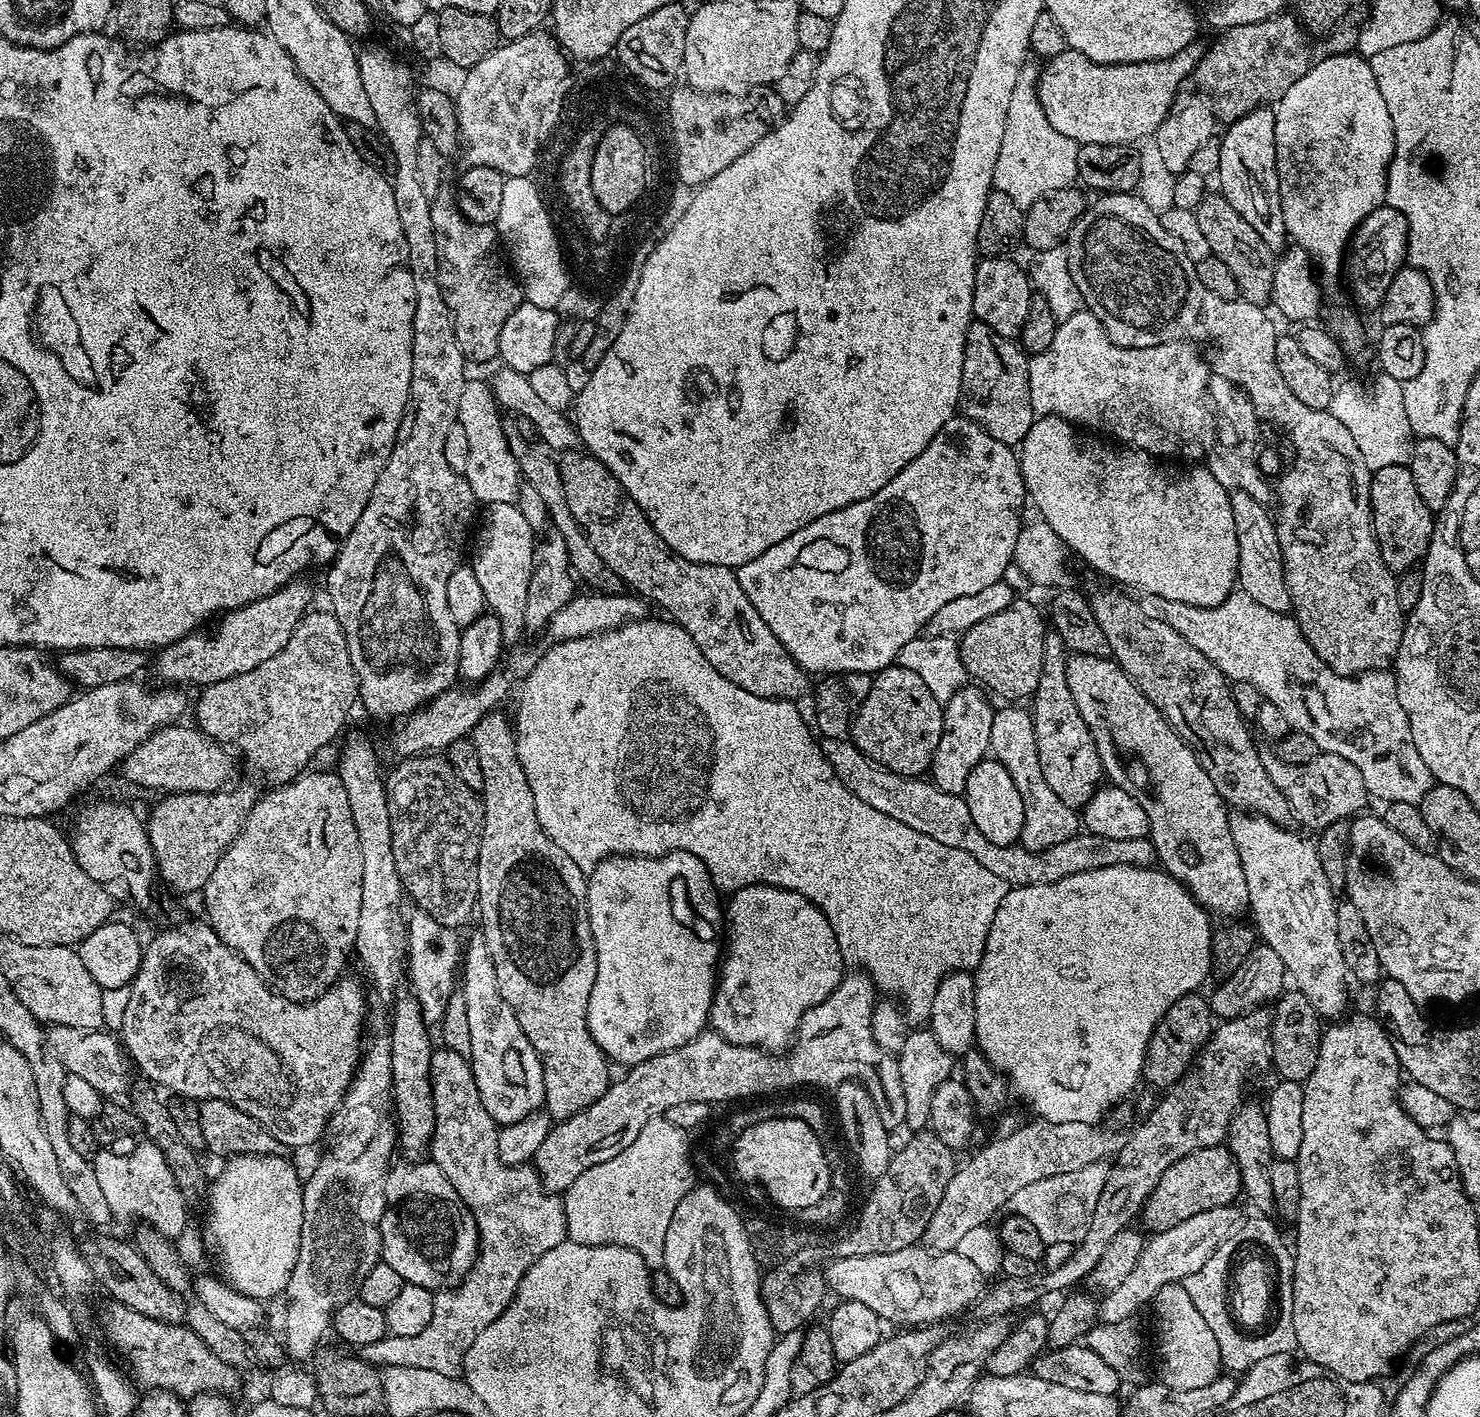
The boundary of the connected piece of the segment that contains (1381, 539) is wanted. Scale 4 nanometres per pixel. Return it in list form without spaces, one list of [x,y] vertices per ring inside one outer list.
[[[1407,464],[1373,471],[1370,506],[1372,529],[1386,566],[1397,574],[1413,571],[1423,561],[1432,541],[1434,512],[1426,506],[1426,502],[1422,502],[1422,497],[1414,487],[1414,474],[1410,474]]]

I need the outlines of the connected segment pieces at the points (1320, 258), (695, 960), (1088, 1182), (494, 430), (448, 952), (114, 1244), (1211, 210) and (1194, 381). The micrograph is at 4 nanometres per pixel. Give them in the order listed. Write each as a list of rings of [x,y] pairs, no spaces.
[[[1359,54],[1353,56],[1328,56],[1325,60],[1317,59],[1312,67],[1282,94],[1282,98],[1274,105],[1276,117],[1274,118],[1274,142],[1276,143],[1276,169],[1278,170],[1278,190],[1282,198],[1282,218],[1286,222],[1286,230],[1291,243],[1307,253],[1309,261],[1314,265],[1319,279],[1341,279],[1342,269],[1346,264],[1346,253],[1352,243],[1352,235],[1356,227],[1374,210],[1378,210],[1385,203],[1388,194],[1388,167],[1392,157],[1396,154],[1394,142],[1394,126],[1390,122],[1390,110],[1386,110],[1386,102],[1382,98],[1382,90],[1378,90],[1378,82],[1374,78],[1371,63]]]
[[[667,852],[664,856],[609,856],[600,861],[595,868],[591,869],[586,876],[588,882],[588,917],[590,918],[590,930],[594,934],[594,946],[596,947],[596,961],[598,970],[594,978],[594,986],[590,990],[588,1002],[588,1029],[598,1042],[598,1046],[608,1057],[609,1061],[631,1066],[641,1064],[666,1050],[674,1050],[678,1046],[686,1046],[695,1036],[705,1031],[708,1024],[703,1018],[704,996],[710,987],[710,973],[708,964],[714,954],[711,946],[702,946],[700,940],[692,936],[692,928],[701,929],[700,924],[708,928],[719,925],[721,921],[716,917],[716,908],[710,902],[708,892],[708,876],[702,875],[702,869],[697,861],[684,857],[682,854]]]
[[[1102,1159],[1090,1162],[1090,1166],[1082,1166],[1082,1170],[1070,1170],[1070,1174],[1054,1174],[1050,1178],[1030,1182],[1030,1186],[1022,1186],[1022,1190],[1018,1190],[1014,1198],[1010,1198],[1007,1207],[1011,1215],[1027,1218],[1038,1229],[1038,1235],[1042,1237],[1045,1246],[1075,1245],[1086,1235],[1092,1224],[1102,1186],[1106,1186],[1109,1167],[1109,1161]]]
[[[467,379],[463,386],[461,401],[458,402],[457,423],[465,431],[469,445],[466,470],[462,473],[471,492],[479,503],[511,502],[519,493],[520,475],[517,460],[510,453],[506,442],[503,417],[493,398],[491,387],[484,381]]]
[[[421,910],[414,912],[413,916],[406,920],[406,980],[412,983],[410,991],[422,1010],[425,1024],[436,1026],[446,1014],[447,1002],[458,982],[462,940],[456,937],[457,929],[447,928],[430,913]]]
[[[98,1236],[81,1245],[81,1255],[88,1263],[93,1278],[111,1295],[115,1303],[130,1306],[146,1317],[162,1320],[167,1324],[181,1324],[184,1318],[184,1304],[179,1295],[172,1292],[151,1270],[149,1264],[131,1241],[114,1236]]]
[[[1218,192],[1204,196],[1195,209],[1198,226],[1210,245],[1212,255],[1222,259],[1239,286],[1239,297],[1252,305],[1265,307],[1272,298],[1275,255],[1250,224]]]
[[[1087,310],[1075,312],[1074,314],[1070,314],[1070,318],[1059,321],[1057,333],[1054,334],[1054,342],[1029,359],[1028,377],[1030,378],[1030,402],[1032,403],[1032,411],[1037,417],[1057,416],[1063,420],[1069,420],[1071,424],[1075,424],[1081,429],[1091,430],[1096,434],[1103,434],[1105,437],[1115,441],[1117,445],[1138,452],[1147,452],[1149,456],[1157,458],[1180,456],[1183,452],[1190,451],[1199,442],[1200,435],[1208,428],[1208,408],[1210,410],[1208,381],[1210,377],[1210,364],[1205,357],[1204,360],[1200,357],[1199,351],[1201,352],[1201,349],[1195,343],[1182,340],[1166,342],[1158,346],[1142,346],[1141,348],[1118,346],[1108,337],[1106,330],[1102,326],[1102,322],[1098,322],[1098,318],[1094,318],[1092,312]]]

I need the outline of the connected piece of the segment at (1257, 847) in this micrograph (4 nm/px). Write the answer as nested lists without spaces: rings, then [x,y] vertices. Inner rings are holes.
[[[1233,811],[1228,821],[1234,846],[1238,846],[1238,858],[1242,858],[1250,920],[1259,939],[1268,944],[1270,950],[1278,954],[1278,958],[1282,958],[1285,973],[1290,977],[1291,983],[1292,980],[1296,983],[1293,984],[1295,991],[1301,992],[1306,997],[1320,1017],[1343,1017],[1344,1007],[1348,1004],[1348,992],[1344,989],[1344,983],[1349,983],[1349,968],[1343,961],[1342,949],[1338,944],[1336,917],[1338,900],[1326,880],[1325,871],[1322,870],[1317,845],[1312,840],[1310,842],[1306,837],[1291,832],[1293,830],[1291,827],[1275,824],[1264,816],[1250,812]]]

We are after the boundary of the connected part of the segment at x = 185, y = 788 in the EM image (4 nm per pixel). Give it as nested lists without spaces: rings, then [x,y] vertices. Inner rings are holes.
[[[175,724],[159,728],[125,756],[122,761],[125,778],[140,788],[157,788],[160,794],[218,792],[227,789],[233,783],[232,775],[236,772],[233,753],[225,745],[209,738],[199,727],[180,727]]]

